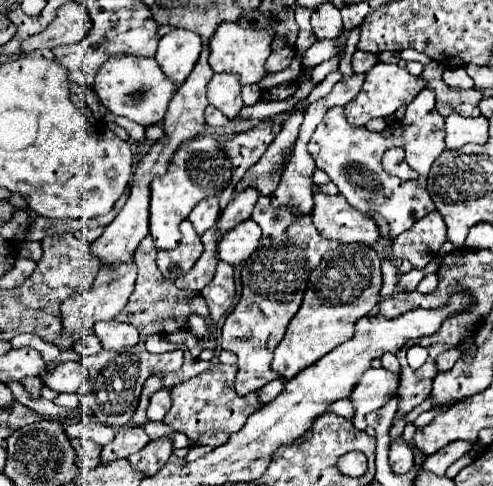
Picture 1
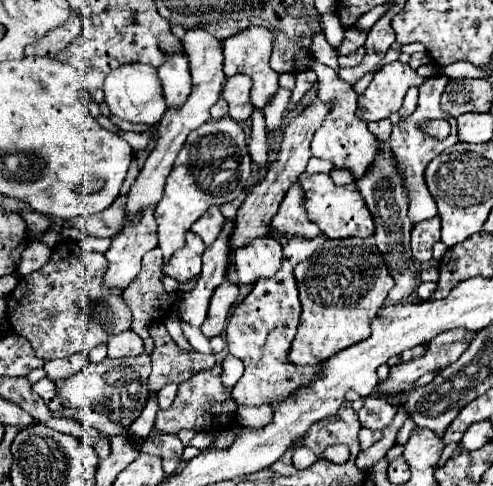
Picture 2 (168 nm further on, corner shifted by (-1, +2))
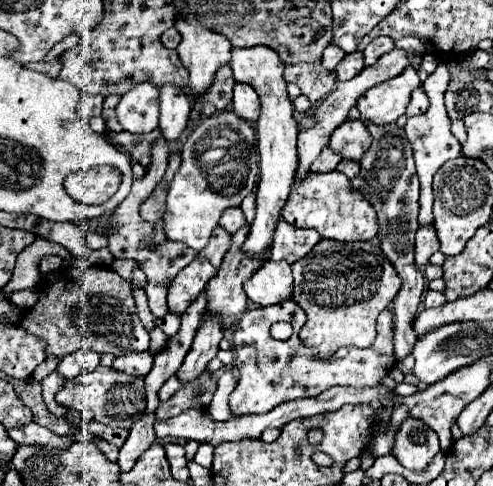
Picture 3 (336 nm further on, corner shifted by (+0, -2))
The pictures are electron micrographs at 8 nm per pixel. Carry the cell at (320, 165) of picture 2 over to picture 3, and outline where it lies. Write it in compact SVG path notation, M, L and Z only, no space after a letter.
M324 147L322 153L320 153L320 157L312 163L310 171L312 171L312 173L328 173L328 171L334 171L340 161L342 161L342 157L340 157L338 153L328 151L328 149Z

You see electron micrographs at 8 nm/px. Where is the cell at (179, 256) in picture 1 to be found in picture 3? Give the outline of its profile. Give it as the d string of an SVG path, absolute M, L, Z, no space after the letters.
M194 257L192 263L188 263L178 273L178 277L170 281L168 309L172 313L184 313L184 309L206 289L208 281L214 275L216 275L216 269L210 265L210 261Z

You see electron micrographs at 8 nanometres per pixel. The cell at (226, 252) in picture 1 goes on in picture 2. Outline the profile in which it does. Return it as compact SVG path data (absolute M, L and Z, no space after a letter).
M261 237L253 241L253 245L247 245L235 253L239 281L245 285L255 285L259 279L275 277L275 273L281 269L281 259L281 243L273 241L273 237Z

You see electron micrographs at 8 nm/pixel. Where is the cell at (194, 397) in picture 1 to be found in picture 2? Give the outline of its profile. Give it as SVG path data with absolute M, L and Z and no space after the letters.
M213 367L209 371L201 371L193 375L185 385L179 385L179 393L173 401L173 405L165 411L157 411L155 427L161 429L161 433L177 433L181 429L201 429L209 431L213 427L213 433L221 433L231 429L235 423L235 411L237 403L231 397L231 391L221 385L221 367Z

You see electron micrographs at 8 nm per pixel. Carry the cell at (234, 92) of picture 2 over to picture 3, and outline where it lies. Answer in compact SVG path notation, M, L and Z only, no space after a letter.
M236 83L234 85L232 111L246 121L256 121L258 119L258 107L260 107L260 101L258 101L256 91L244 83Z

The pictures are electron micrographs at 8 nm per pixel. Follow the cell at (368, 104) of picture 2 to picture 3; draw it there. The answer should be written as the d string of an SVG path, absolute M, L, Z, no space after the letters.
M414 67L404 69L400 77L392 77L392 81L384 81L372 89L368 89L356 103L362 121L370 121L376 125L394 123L400 115L404 115L410 93L418 89L422 83Z

